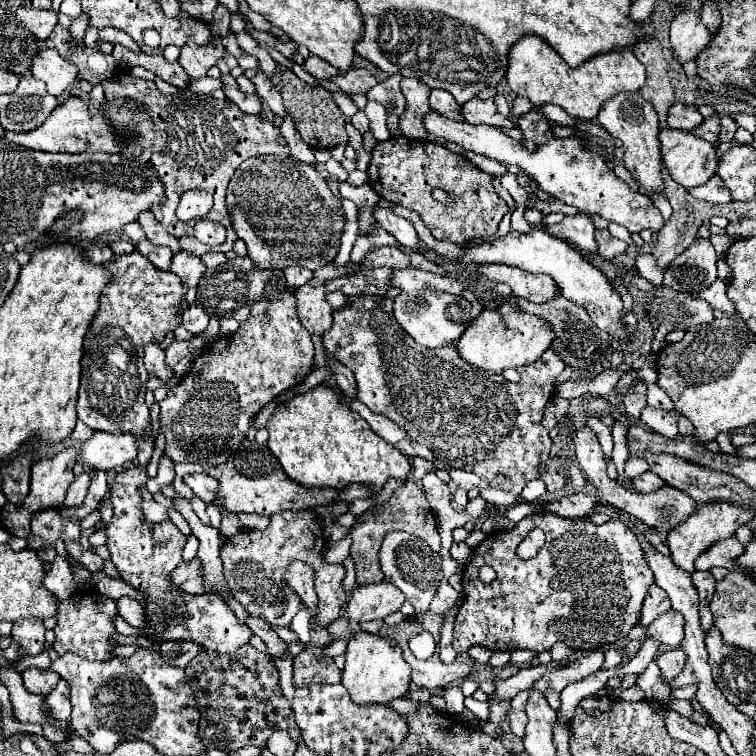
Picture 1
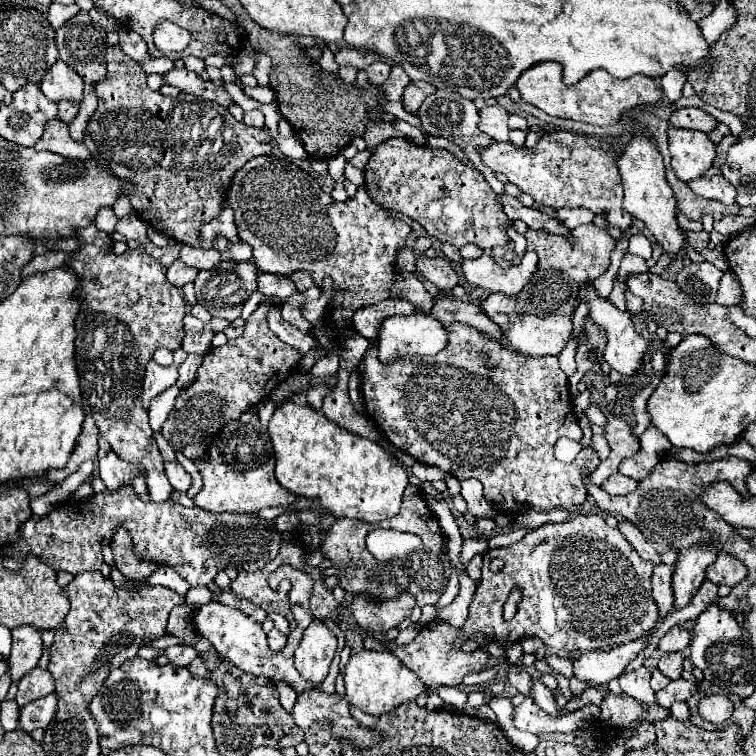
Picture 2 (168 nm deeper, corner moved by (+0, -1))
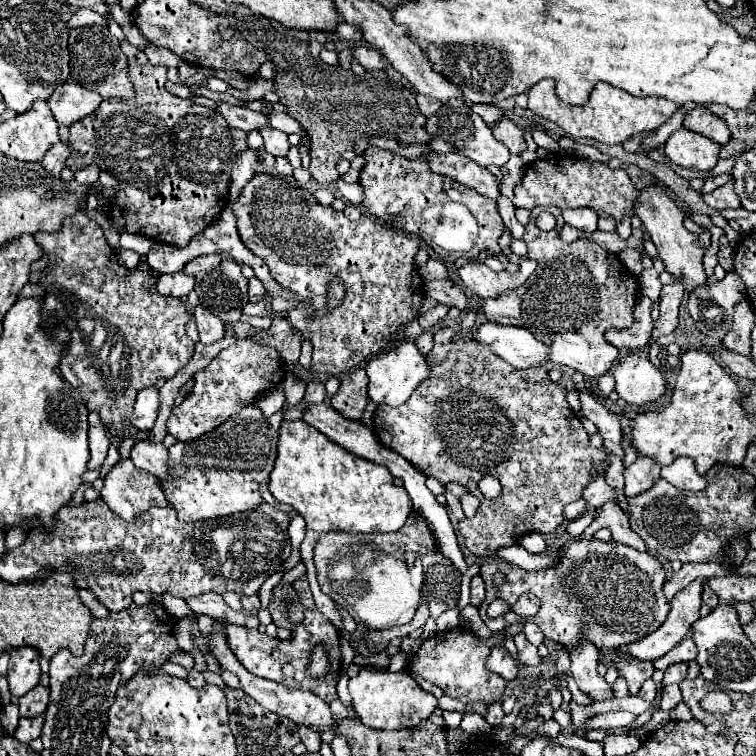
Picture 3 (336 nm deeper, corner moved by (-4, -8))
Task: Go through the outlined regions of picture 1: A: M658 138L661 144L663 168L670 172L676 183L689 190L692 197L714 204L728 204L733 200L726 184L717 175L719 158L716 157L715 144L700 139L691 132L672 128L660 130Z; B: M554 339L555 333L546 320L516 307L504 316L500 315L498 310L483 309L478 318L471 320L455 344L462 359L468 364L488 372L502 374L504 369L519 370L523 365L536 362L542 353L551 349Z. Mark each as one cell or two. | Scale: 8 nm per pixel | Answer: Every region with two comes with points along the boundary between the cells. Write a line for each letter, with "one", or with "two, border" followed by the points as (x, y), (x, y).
A: two, border (716, 174), (702, 183), (689, 190)
B: one

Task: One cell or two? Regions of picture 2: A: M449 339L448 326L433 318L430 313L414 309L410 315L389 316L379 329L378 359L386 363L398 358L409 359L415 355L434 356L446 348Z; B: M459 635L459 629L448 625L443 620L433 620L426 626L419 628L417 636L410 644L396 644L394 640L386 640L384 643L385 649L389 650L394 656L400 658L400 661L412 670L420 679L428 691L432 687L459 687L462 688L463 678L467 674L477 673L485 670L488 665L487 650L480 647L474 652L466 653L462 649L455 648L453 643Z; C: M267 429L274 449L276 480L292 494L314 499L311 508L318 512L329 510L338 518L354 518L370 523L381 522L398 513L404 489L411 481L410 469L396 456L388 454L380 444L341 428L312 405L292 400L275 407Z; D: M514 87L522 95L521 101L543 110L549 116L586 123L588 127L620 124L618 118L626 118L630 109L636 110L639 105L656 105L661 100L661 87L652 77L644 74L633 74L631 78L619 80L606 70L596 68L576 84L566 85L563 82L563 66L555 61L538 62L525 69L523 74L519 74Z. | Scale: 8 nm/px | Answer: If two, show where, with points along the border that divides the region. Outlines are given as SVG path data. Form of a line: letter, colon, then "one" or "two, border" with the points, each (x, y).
A: one
B: one
C: one
D: one

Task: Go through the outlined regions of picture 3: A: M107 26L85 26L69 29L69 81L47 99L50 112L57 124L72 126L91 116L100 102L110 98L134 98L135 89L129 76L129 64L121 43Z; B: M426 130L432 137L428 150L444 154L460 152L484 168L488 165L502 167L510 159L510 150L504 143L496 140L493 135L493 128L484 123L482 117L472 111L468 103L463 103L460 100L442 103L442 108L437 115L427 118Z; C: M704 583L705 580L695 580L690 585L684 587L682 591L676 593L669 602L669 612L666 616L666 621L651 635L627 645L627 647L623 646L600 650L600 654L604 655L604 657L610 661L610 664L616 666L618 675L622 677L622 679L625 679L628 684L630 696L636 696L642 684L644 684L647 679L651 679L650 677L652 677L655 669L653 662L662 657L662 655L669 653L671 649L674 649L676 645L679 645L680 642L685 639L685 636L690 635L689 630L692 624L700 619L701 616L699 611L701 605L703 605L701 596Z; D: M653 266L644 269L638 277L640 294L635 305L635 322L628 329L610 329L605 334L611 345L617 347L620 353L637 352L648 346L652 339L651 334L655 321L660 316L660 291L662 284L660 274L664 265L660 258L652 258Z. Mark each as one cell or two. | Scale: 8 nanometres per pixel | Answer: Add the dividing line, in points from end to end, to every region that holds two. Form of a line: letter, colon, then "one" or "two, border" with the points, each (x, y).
A: two, border (69, 80), (76, 81), (86, 88), (94, 90), (102, 100)
B: one
C: two, border (626, 647), (626, 650), (635, 658), (652, 662)
D: two, border (640, 294), (642, 293), (651, 301), (649, 316), (654, 321)

